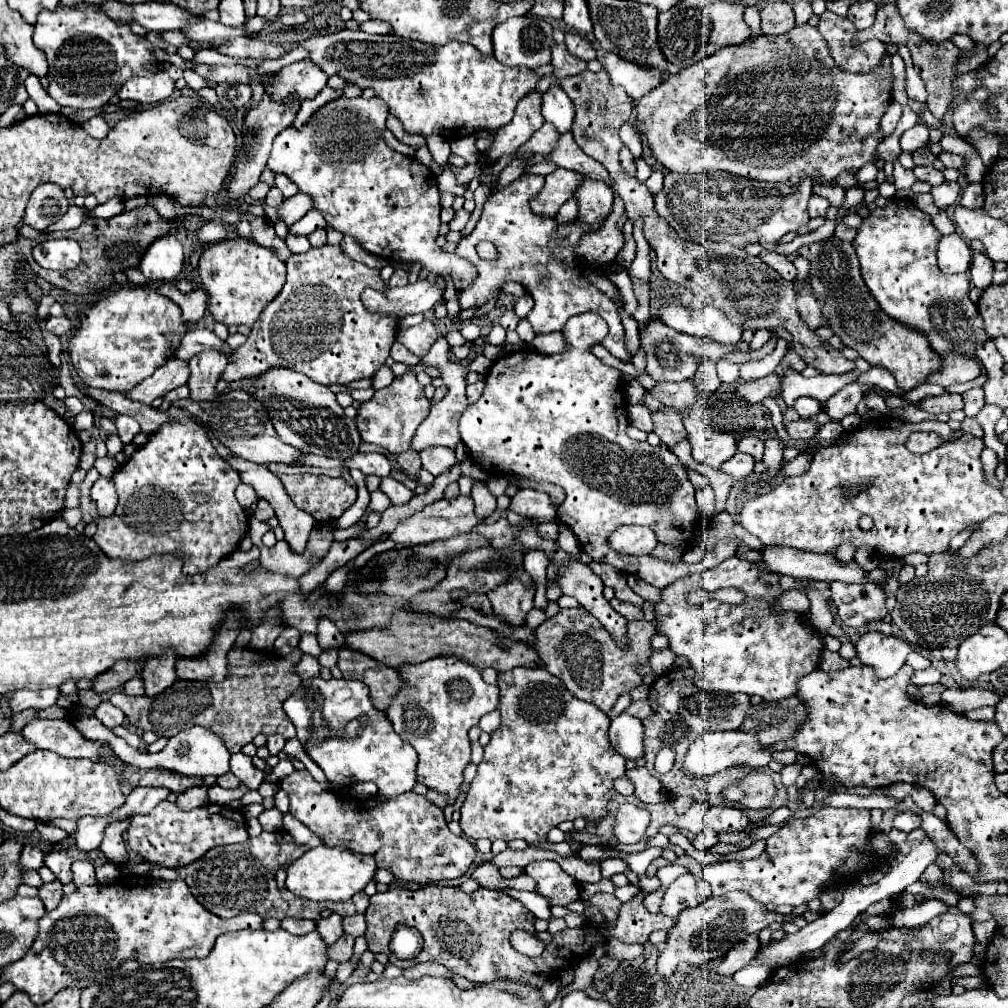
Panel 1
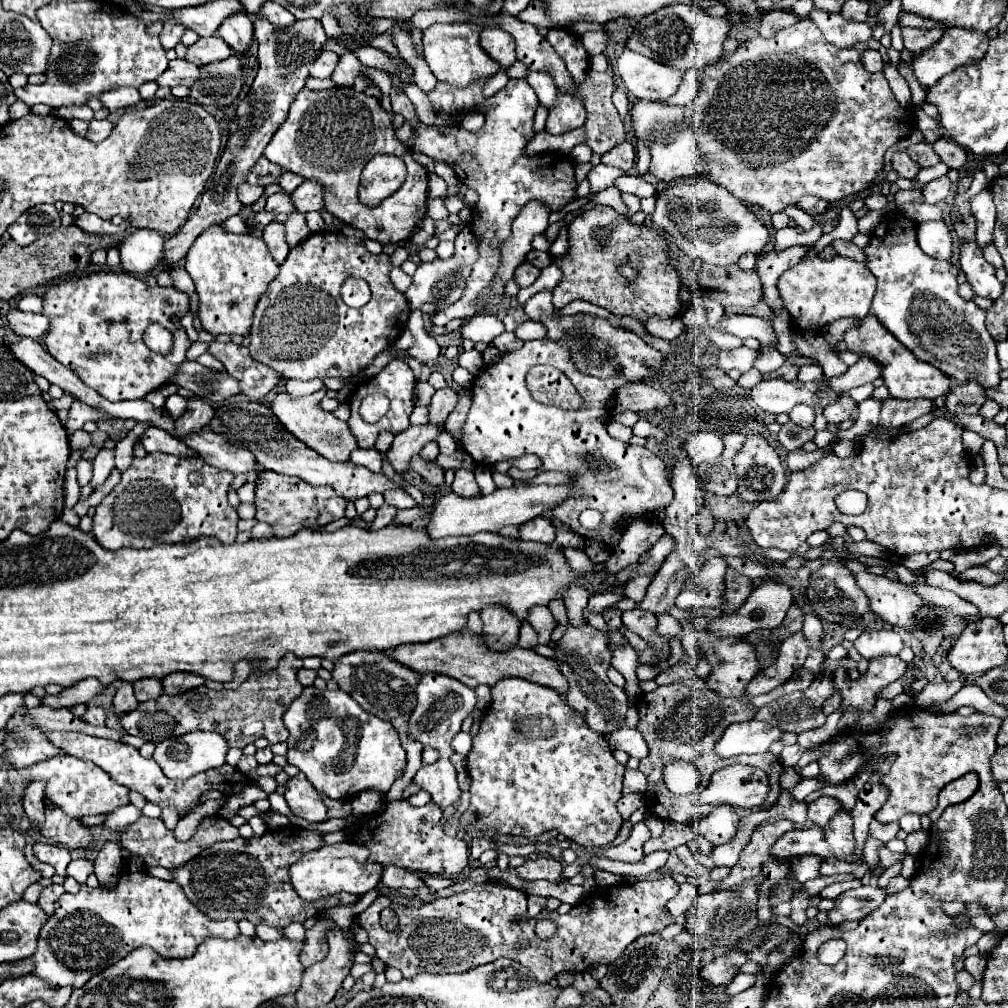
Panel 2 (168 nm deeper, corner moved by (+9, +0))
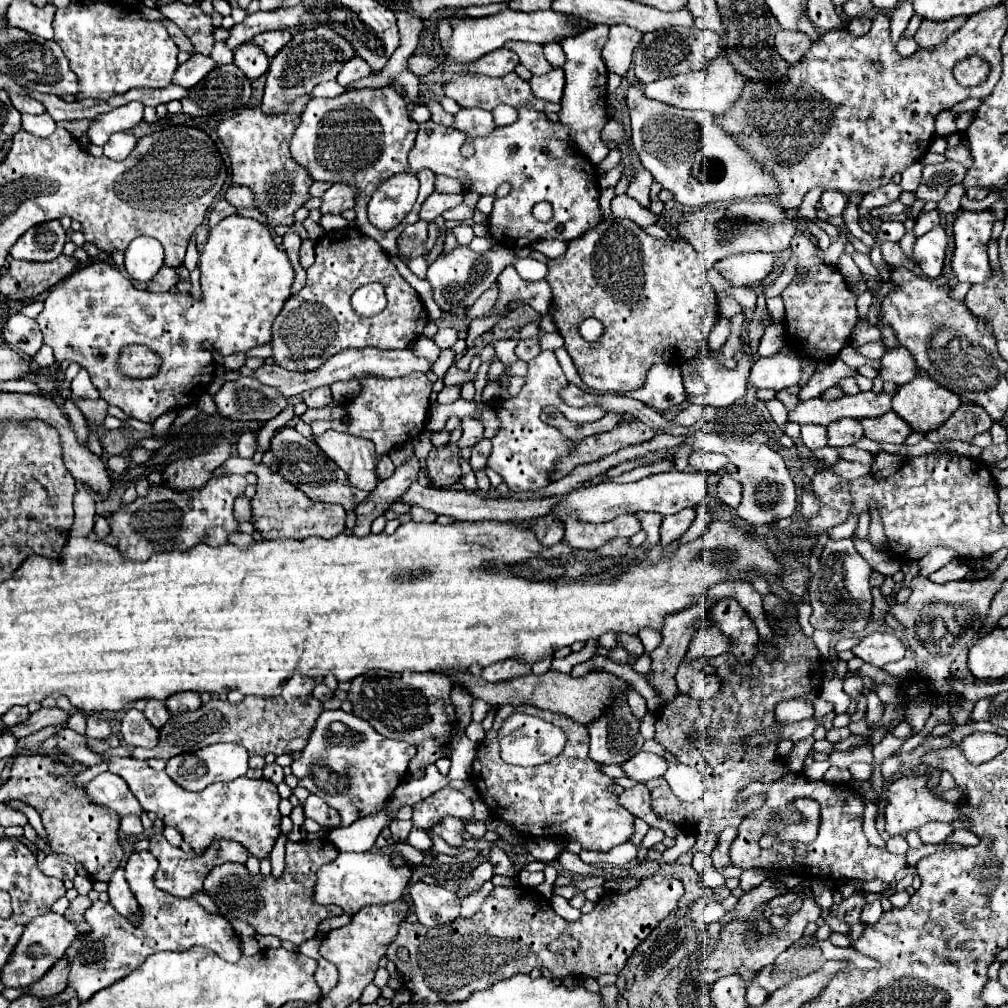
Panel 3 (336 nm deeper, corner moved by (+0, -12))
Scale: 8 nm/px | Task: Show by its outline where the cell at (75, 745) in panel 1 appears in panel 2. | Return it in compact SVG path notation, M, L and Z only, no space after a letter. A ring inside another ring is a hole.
M44 732L44 736L60 750L64 750L70 756L76 756L80 760L88 760L94 762L96 766L100 766L104 772L108 772L108 776L126 786L128 790L134 790L138 794L142 794L146 800L160 804L160 808L166 806L174 806L180 814L186 814L190 806L196 806L200 802L200 796L206 790L218 788L222 794L240 794L242 788L248 786L248 778L230 768L228 764L224 764L222 768L216 770L208 770L208 772L200 772L188 780L170 780L168 776L164 776L162 768L154 762L154 760L146 760L140 756L140 752L128 744L122 742L112 742L106 738L98 738L98 736L90 736L90 734L82 734L82 732Z

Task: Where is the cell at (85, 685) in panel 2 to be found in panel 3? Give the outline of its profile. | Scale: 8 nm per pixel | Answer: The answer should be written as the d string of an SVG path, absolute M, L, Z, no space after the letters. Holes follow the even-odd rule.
M41 708L35 714L31 714L23 724L15 724L15 726L5 726L3 732L11 732L17 740L25 738L29 734L39 732L41 728L47 728L51 724L61 724L69 718L67 712L59 710L59 708Z

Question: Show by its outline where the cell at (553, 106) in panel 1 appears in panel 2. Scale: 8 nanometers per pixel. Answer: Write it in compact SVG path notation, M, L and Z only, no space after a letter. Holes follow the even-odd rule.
M530 72L528 74L528 84L534 88L536 96L538 96L538 102L544 106L544 108L554 108L556 106L556 98L558 98L558 90L556 86L552 84L552 78L548 74L542 74L542 72Z

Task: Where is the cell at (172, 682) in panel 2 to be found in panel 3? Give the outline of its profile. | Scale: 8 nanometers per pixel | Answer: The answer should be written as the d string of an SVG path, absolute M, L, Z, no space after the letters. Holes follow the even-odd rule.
M181 692L165 700L165 706L169 712L187 712L187 710L197 710L201 706L201 700L199 694L195 692Z

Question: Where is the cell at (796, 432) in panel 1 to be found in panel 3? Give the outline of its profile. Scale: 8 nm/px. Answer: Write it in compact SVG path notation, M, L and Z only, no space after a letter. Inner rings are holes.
M821 448L821 450L817 450L817 452L813 452L815 454L815 458L817 460L821 460L823 464L835 464L837 460L841 460L841 456L839 456L839 452L835 450L835 448Z

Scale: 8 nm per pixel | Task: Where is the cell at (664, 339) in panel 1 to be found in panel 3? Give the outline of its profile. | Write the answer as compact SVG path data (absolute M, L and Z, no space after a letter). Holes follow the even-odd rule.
M781 352L769 358L755 360L749 382L755 388L769 388L769 390L783 390L789 386L797 386L803 374L801 358L795 352Z

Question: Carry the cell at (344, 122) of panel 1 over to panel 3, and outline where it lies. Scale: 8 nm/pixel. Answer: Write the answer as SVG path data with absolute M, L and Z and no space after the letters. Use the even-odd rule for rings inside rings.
M347 88L341 96L337 98L313 98L303 116L301 124L291 140L291 154L293 158L307 168L307 172L313 176L313 180L325 180L331 184L343 182L343 184L353 184L357 186L357 220L355 224L363 234L369 238L377 240L383 250L389 256L397 254L397 238L405 230L405 226L415 224L419 220L419 210L425 198L435 190L435 174L429 170L419 170L417 180L421 182L419 188L419 198L411 210L411 214L395 228L389 232L377 230L369 220L367 220L367 202L371 200L371 194L377 190L381 182L391 178L393 174L399 172L409 172L409 162L407 154L415 144L415 134L417 134L417 122L409 116L409 102L405 96L391 88Z

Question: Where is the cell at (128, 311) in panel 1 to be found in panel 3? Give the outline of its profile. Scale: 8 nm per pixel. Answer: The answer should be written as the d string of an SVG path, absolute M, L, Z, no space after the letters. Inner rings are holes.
M239 214L227 216L209 232L205 248L200 254L199 269L203 272L200 277L201 300L181 292L151 294L147 290L137 290L131 280L125 278L123 272L115 266L107 262L87 264L75 270L65 280L65 286L57 284L49 292L43 312L37 316L37 324L43 332L43 342L53 348L57 362L69 360L83 366L107 404L115 404L127 416L151 424L161 414L185 408L193 404L191 400L197 400L207 392L207 386L213 382L215 368L213 354L207 344L211 344L221 356L229 356L237 352L249 352L255 346L271 342L273 320L289 298L289 288L295 278L293 264L287 252L279 250L273 244L269 226L253 218L243 218ZM129 344L145 344L157 350L157 354L165 360L161 372L149 380L141 380L139 384L123 378L117 372L117 356L119 350Z

